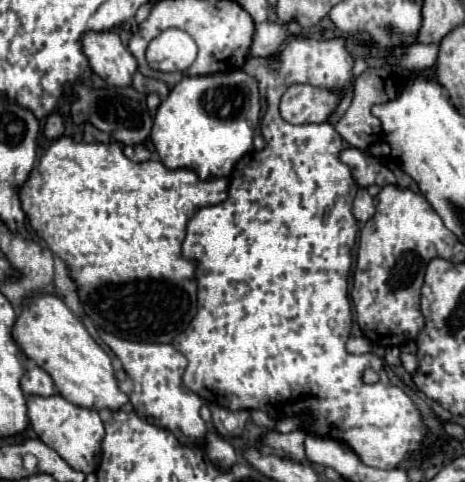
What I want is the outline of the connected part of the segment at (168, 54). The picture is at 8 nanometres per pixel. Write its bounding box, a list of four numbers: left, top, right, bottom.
[146,28,196,72]

